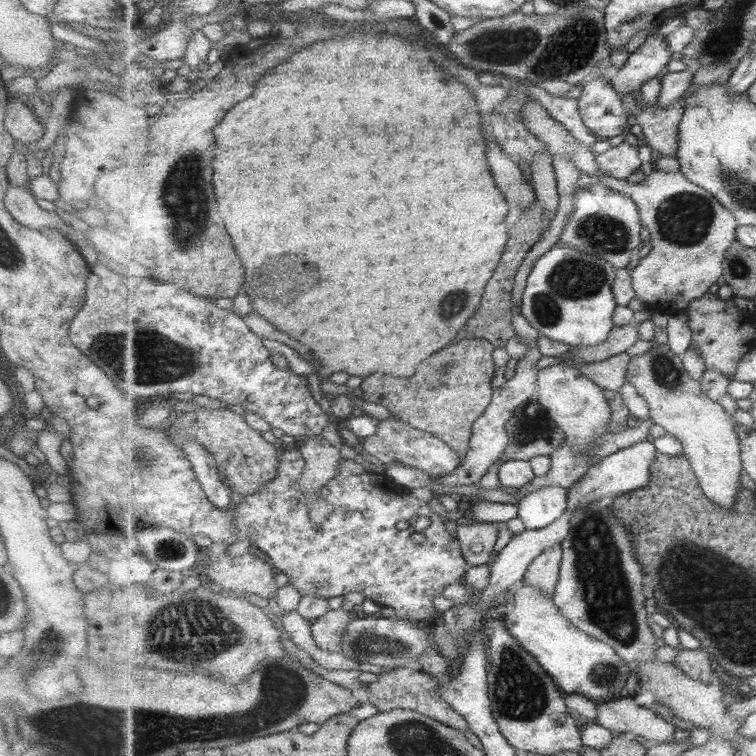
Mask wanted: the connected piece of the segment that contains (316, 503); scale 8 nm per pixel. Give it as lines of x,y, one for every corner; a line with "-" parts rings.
322,437
303,439
299,450
305,458
306,470
297,485
309,499
313,520
323,522
331,515
333,506
321,496
321,489
341,473
341,450

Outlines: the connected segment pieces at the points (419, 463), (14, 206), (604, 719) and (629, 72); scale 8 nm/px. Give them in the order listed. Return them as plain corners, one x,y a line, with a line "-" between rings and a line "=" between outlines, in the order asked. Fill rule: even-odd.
392,416
380,422
379,429
374,436
364,439
360,446
363,453
382,466
407,466
423,470
433,477
443,477
452,474
458,468
458,456
453,448
433,434
412,428
399,418
=
8,185
2,199
4,208
15,222
35,230
45,227
59,228
61,218
56,212
41,210
26,186
=
633,696
613,700
613,702
598,703
599,718
596,722
615,734
631,732
642,736
650,744
673,743
678,731
671,722
658,715
649,706
635,704
=
651,33
647,36
645,44
634,54
630,54
628,61
618,70
611,79
613,88
623,96
623,94
639,94
641,86
655,78
661,70
668,69
672,62
673,52
669,50
665,36

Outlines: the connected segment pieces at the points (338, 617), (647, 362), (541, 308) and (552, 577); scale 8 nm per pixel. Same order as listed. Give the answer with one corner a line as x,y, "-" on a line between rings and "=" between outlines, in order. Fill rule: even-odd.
330,609
321,618
311,620
311,628
317,646
329,652
341,653
341,642
345,636
347,626
353,622
355,616
353,611
=
655,342
653,350
631,358
627,381
648,404
648,418
683,444
684,456
692,465
703,492
723,508
734,508
737,492
742,488
741,474
746,472
737,428
725,408
709,398
700,381
689,375
683,356
671,352
667,344
=
556,243
543,254
529,275
521,313
540,334
570,346
595,346
604,343
615,327
613,316
618,306
613,283
618,269
611,262
569,244
=
557,544
547,548
531,562
522,582
533,584
535,588
541,588
549,596
554,596
560,578
562,560
563,550
561,545

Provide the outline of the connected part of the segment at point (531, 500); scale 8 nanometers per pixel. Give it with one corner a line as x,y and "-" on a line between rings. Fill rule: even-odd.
547,486
520,500
518,517
523,519
528,530
540,530
563,517
567,507
569,489

